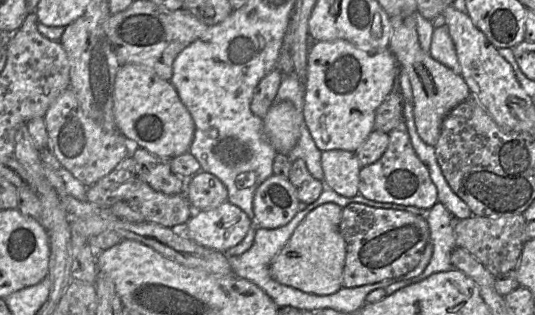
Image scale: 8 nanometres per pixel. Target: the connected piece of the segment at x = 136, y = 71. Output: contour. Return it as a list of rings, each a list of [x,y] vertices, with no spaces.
[[[136,64],[119,67],[115,78],[113,111],[118,131],[127,139],[135,141],[139,147],[167,158],[189,152],[195,133],[194,120],[170,81],[160,78],[151,69]]]

